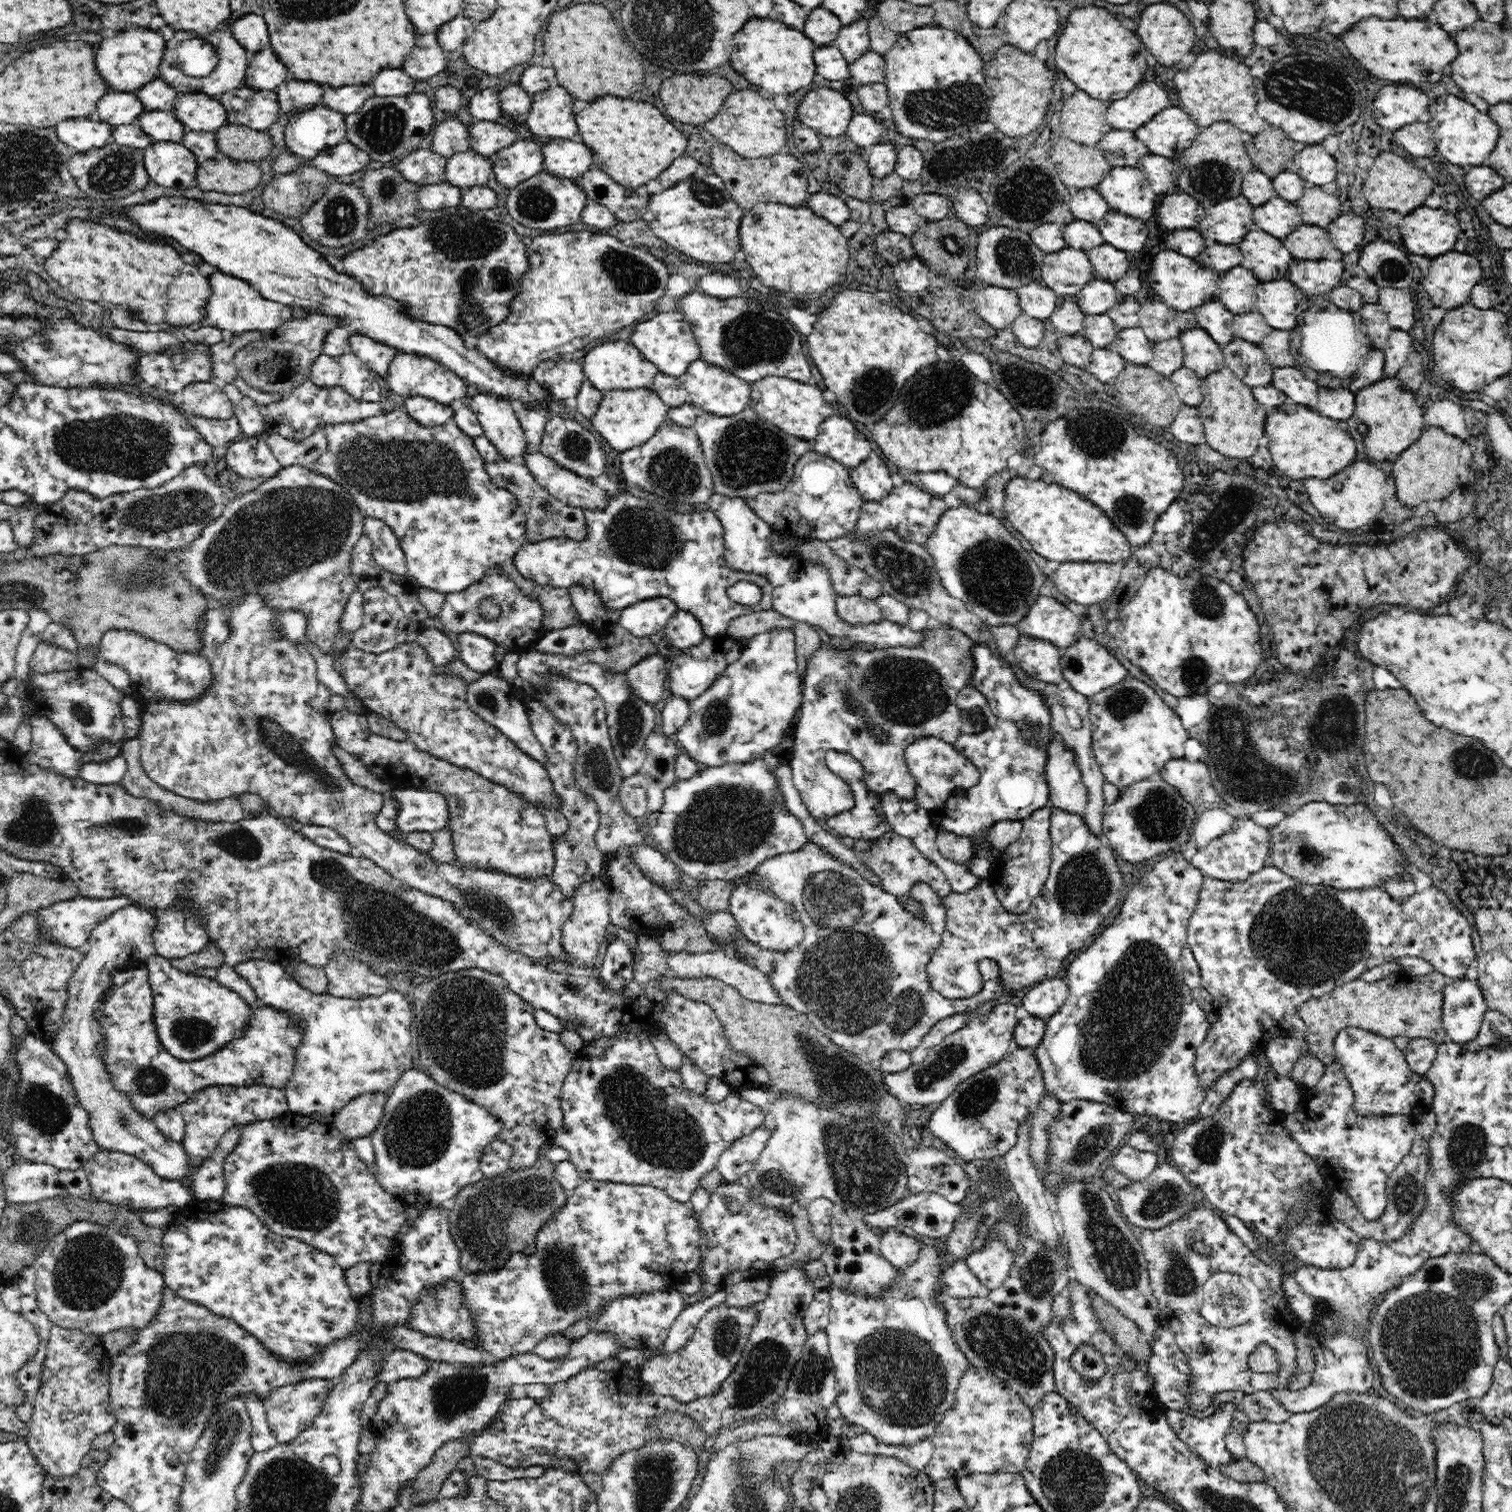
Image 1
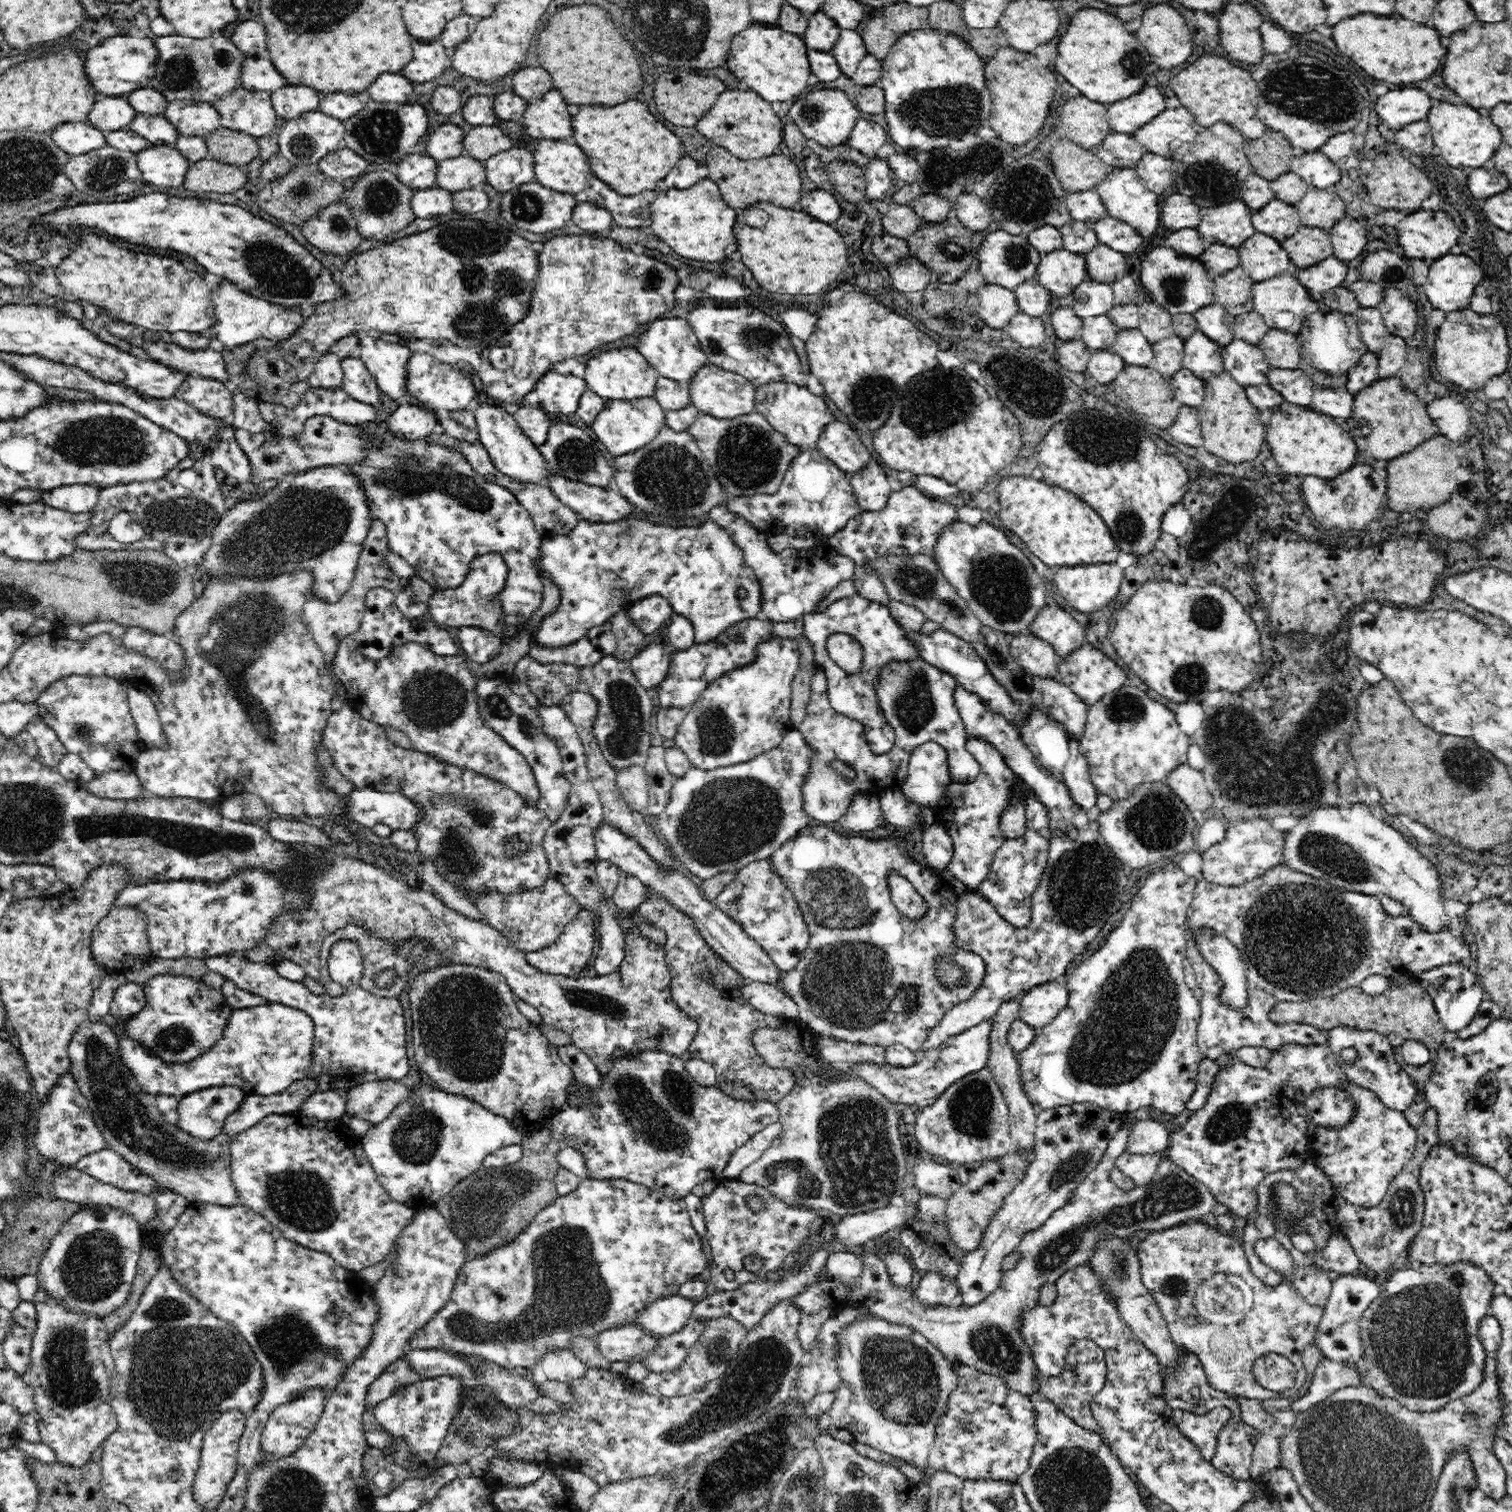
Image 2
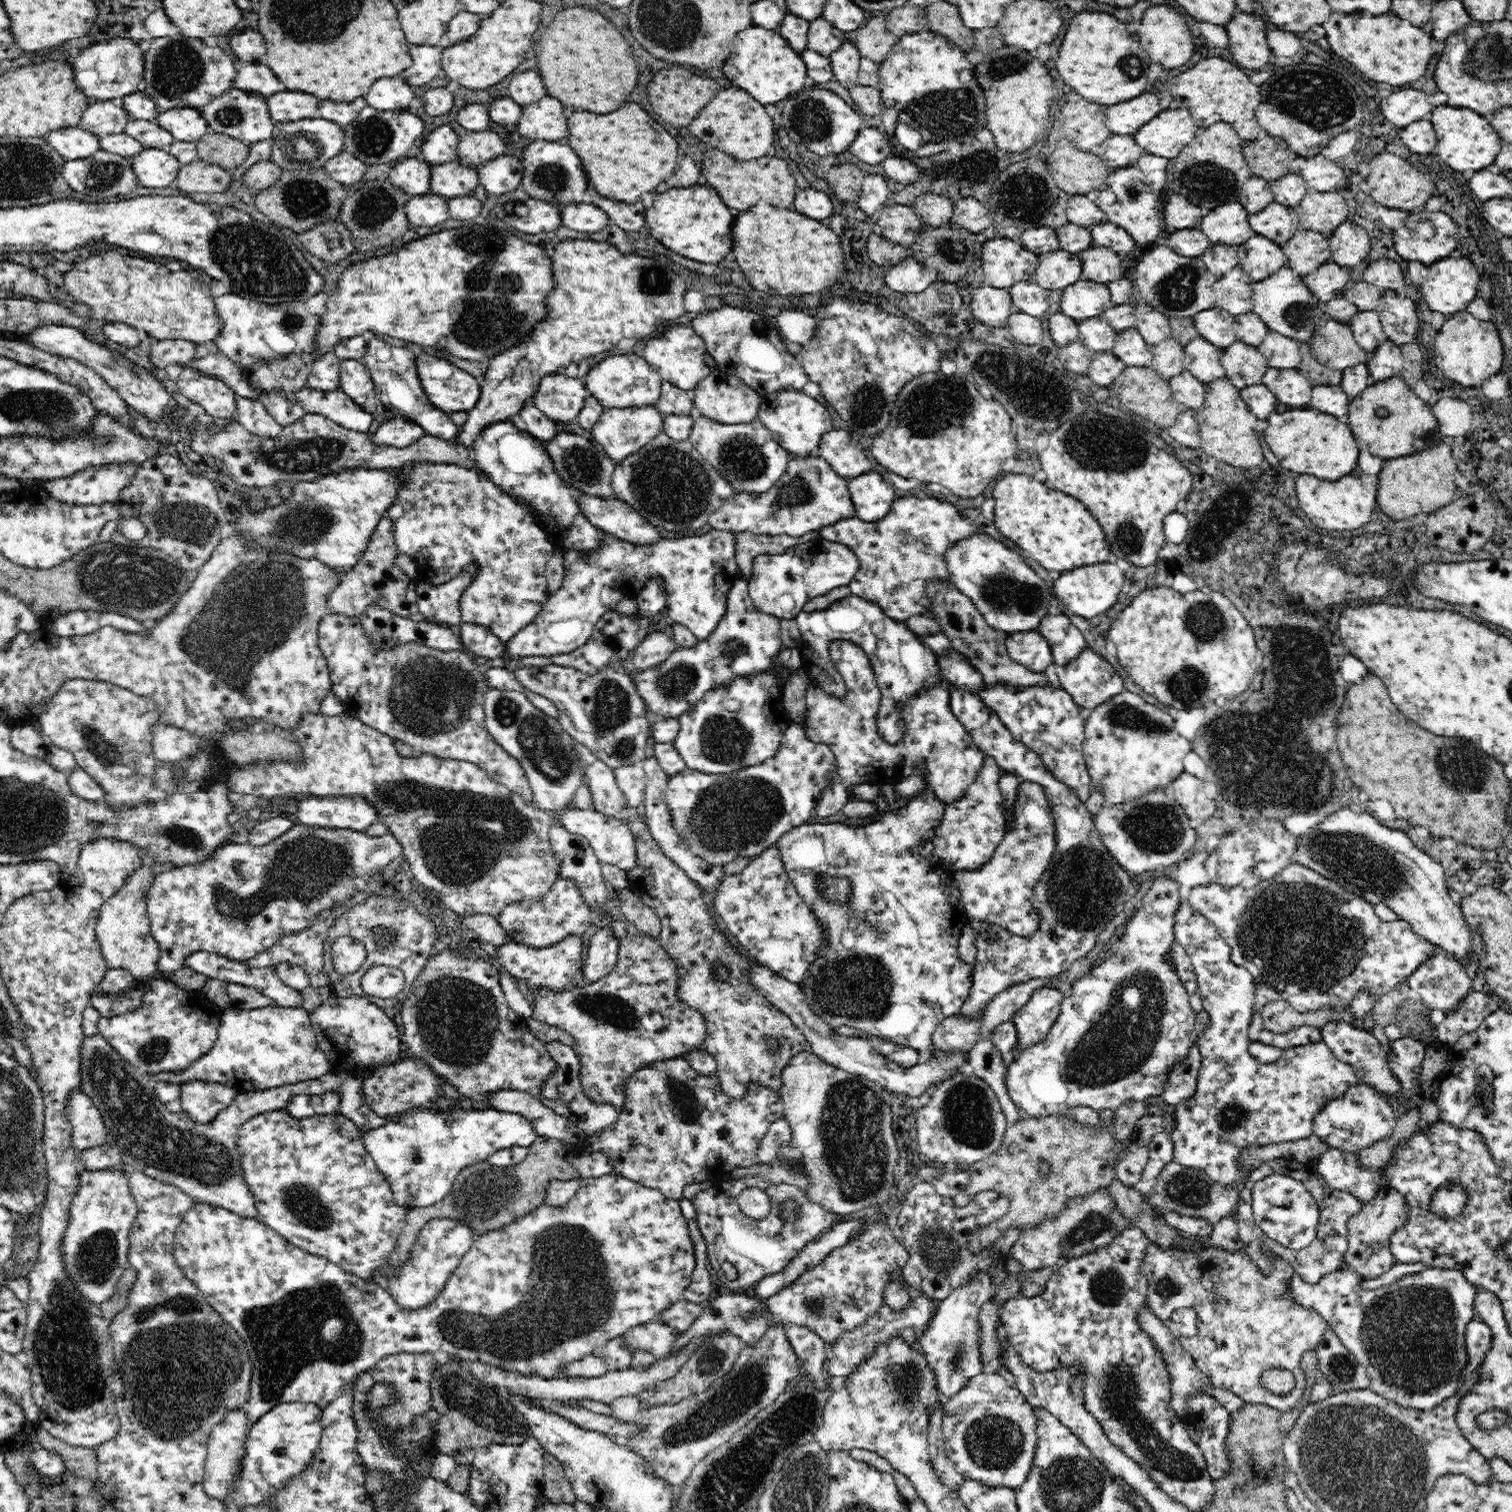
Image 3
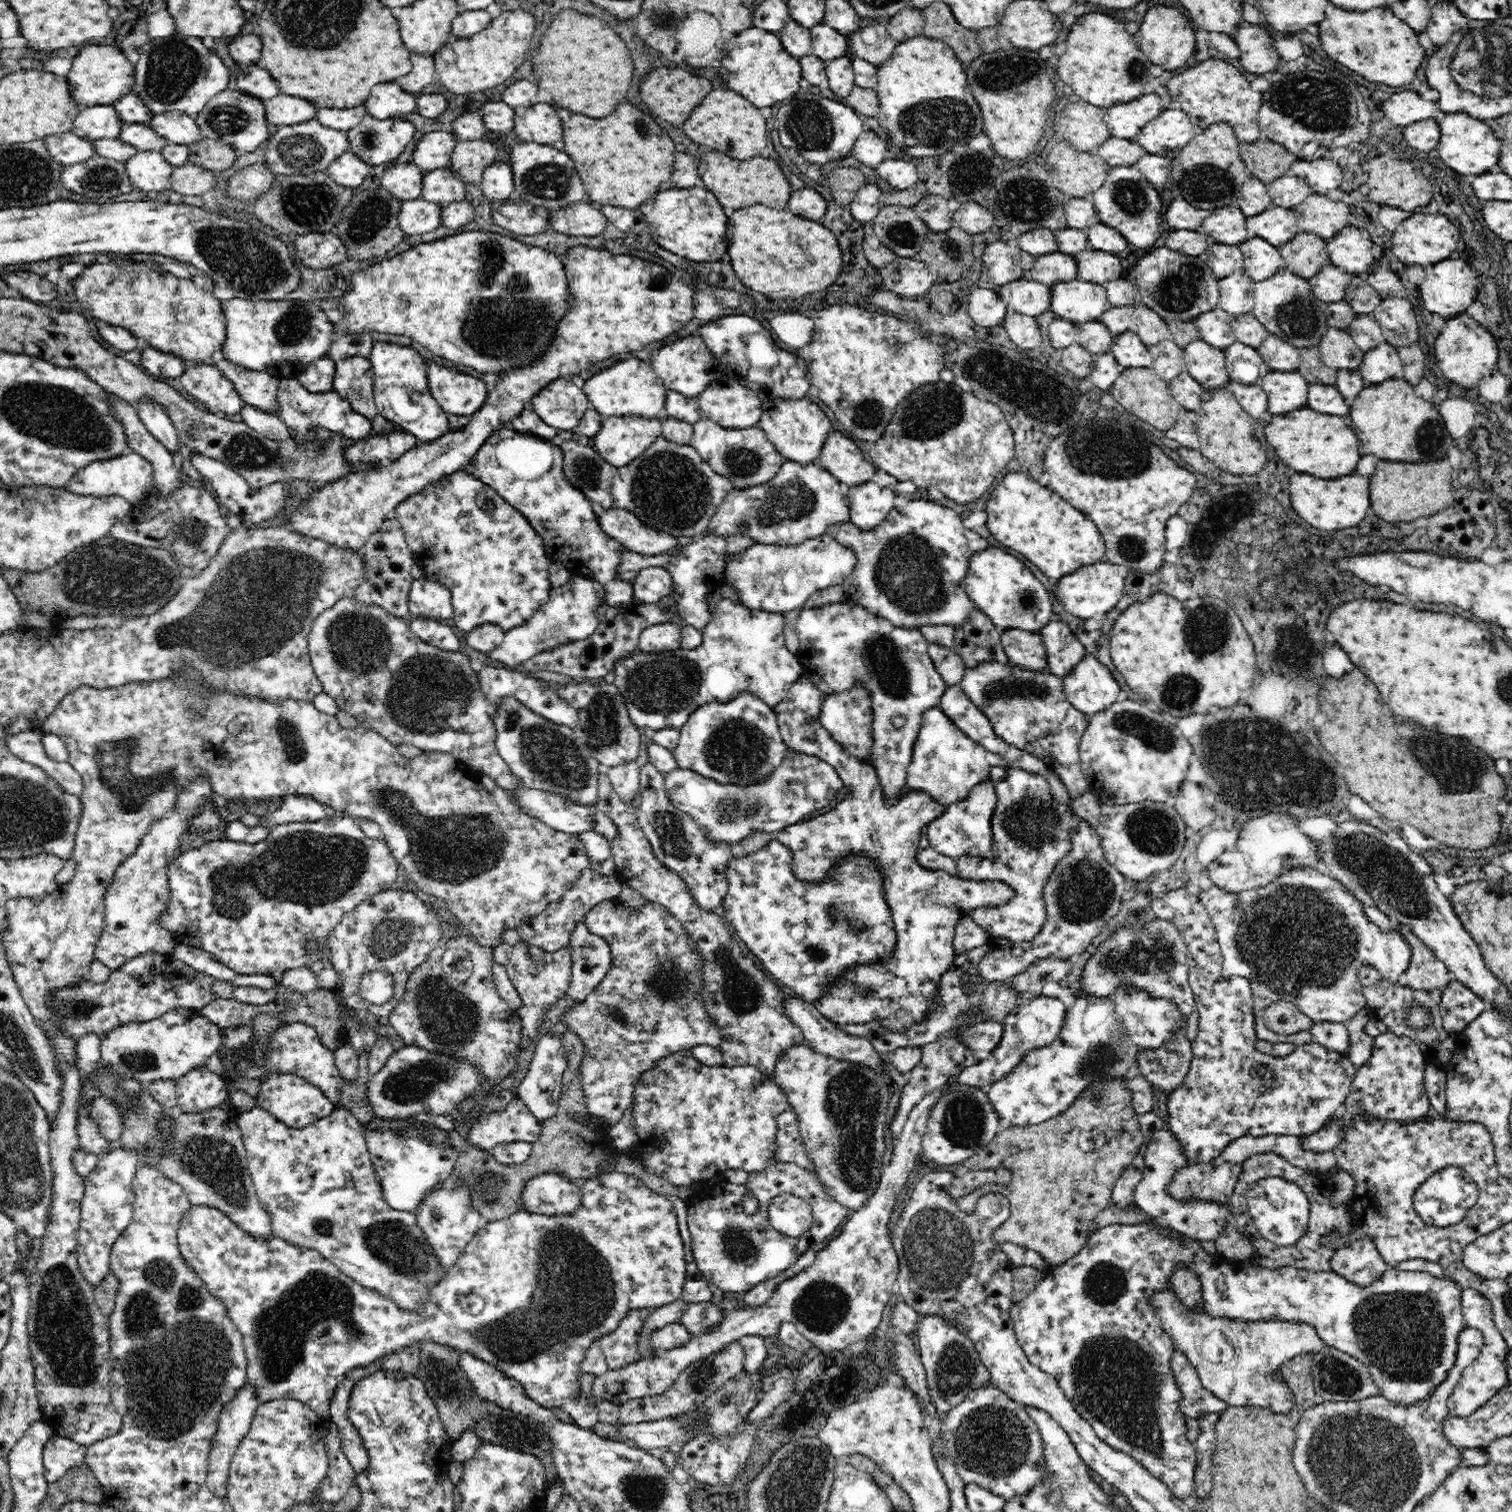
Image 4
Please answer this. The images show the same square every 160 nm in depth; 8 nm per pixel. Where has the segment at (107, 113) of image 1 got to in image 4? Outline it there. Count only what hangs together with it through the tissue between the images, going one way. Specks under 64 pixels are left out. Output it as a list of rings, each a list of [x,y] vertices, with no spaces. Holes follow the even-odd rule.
[[[96,105],[80,109],[71,132],[89,141],[115,139],[119,138],[123,124],[112,105]]]

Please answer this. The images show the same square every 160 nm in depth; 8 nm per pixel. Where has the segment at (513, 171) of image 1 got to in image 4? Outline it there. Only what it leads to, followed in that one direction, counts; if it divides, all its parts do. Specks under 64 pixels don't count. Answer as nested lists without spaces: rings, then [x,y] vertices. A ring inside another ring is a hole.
[[[495,162],[484,169],[480,180],[482,192],[493,202],[513,197],[512,169],[508,162]]]

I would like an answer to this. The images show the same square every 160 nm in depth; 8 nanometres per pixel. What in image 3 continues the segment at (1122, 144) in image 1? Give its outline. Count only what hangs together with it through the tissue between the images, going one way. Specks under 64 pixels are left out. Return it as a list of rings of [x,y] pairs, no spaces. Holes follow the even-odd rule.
[[[1111,135],[1102,144],[1099,144],[1094,153],[1098,155],[1106,166],[1113,169],[1132,167],[1146,152],[1138,146],[1133,135]]]

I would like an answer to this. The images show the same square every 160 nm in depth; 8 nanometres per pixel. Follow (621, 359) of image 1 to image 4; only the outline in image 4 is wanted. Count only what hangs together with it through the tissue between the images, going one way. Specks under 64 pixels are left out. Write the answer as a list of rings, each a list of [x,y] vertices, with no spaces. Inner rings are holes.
[[[636,357],[619,361],[586,380],[583,392],[593,410],[605,417],[641,415],[644,418],[662,418],[666,406],[667,386],[656,375],[650,360]]]

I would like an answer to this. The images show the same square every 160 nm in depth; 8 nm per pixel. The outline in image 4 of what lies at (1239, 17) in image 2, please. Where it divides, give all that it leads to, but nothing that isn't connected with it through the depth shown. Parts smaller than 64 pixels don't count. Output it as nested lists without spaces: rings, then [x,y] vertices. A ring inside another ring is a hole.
[[[1242,22],[1239,24],[1238,32],[1233,40],[1238,44],[1240,66],[1244,68],[1244,73],[1264,75],[1266,72],[1276,72],[1281,56],[1274,48],[1274,40],[1268,36],[1266,30],[1260,26]]]

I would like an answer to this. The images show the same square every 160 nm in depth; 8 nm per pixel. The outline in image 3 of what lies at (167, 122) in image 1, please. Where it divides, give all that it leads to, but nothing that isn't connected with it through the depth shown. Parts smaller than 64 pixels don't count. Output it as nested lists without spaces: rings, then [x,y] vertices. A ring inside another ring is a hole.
[[[146,119],[129,120],[124,133],[142,143],[144,149],[166,149],[175,141],[170,131],[164,130],[157,123]]]

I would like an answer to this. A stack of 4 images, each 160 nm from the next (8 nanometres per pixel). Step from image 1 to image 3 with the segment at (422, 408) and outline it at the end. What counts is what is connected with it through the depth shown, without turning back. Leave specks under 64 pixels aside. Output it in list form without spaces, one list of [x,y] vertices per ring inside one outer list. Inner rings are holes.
[[[395,416],[374,432],[371,442],[380,446],[407,447],[425,435],[425,431],[416,423],[411,423],[405,417]]]

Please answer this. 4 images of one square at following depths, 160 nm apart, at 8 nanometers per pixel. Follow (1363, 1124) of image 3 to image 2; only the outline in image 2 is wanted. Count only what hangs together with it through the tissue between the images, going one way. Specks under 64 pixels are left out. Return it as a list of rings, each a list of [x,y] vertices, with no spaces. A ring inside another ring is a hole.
[[[1336,1087],[1316,1089],[1303,1102],[1308,1121],[1326,1128],[1342,1128],[1355,1114],[1355,1102],[1346,1090]]]

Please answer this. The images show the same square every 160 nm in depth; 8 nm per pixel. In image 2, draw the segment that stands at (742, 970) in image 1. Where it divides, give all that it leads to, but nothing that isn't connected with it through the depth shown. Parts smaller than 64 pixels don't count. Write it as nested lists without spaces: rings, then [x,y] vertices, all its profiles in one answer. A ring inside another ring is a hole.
[[[748,982],[741,990],[742,1001],[767,1014],[769,1018],[782,1019],[785,1022],[798,1020],[799,1006],[780,990],[777,986]]]

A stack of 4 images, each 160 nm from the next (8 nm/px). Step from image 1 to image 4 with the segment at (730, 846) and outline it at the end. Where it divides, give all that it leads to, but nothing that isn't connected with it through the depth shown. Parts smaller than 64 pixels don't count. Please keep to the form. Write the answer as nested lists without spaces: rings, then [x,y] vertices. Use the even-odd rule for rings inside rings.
[[[788,749],[787,757],[776,770],[746,787],[717,783],[690,769],[665,773],[664,781],[672,804],[707,829],[708,841],[730,846],[737,845],[753,833],[777,833],[787,825],[804,821],[816,808],[828,806],[844,788],[844,783],[830,763],[817,755],[792,749]]]

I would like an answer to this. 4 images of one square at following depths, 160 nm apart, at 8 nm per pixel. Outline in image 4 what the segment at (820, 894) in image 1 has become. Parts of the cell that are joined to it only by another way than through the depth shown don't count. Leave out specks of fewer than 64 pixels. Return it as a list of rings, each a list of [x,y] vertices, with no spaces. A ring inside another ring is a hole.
[[[802,674],[790,686],[786,698],[777,704],[774,713],[777,714],[778,728],[788,749],[807,755],[817,755],[818,758],[830,763],[837,770],[838,777],[848,787],[844,798],[838,800],[834,810],[824,812],[810,820],[787,825],[785,829],[776,833],[776,839],[784,844],[792,853],[791,870],[799,881],[818,885],[829,878],[830,872],[840,864],[843,857],[863,856],[869,857],[879,867],[883,877],[883,892],[886,903],[894,919],[897,942],[891,957],[872,964],[859,964],[857,967],[848,967],[838,980],[828,984],[828,990],[815,1002],[818,1012],[830,1018],[839,1025],[864,1024],[870,1020],[878,1022],[887,1029],[900,1032],[914,1024],[928,1020],[928,1014],[934,1008],[939,1008],[936,1001],[937,990],[940,989],[941,977],[952,967],[956,951],[953,949],[953,938],[956,925],[963,917],[969,917],[972,910],[979,907],[1002,907],[1014,898],[1015,892],[1001,881],[968,881],[944,870],[931,870],[922,867],[917,862],[920,850],[920,832],[924,824],[940,817],[945,810],[942,803],[936,802],[930,794],[924,791],[912,790],[906,796],[899,797],[891,805],[884,802],[882,787],[880,786],[876,771],[870,763],[860,760],[848,749],[836,742],[831,734],[820,724],[820,712],[823,694],[808,677]]]

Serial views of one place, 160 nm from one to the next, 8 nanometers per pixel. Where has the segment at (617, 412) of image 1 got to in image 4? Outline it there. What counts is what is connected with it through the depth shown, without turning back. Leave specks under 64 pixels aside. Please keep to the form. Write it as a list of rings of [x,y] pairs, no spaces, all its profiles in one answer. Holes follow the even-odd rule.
[[[641,415],[605,417],[598,434],[594,436],[594,449],[614,468],[626,466],[638,458],[659,437],[662,437],[662,418],[644,418]]]

